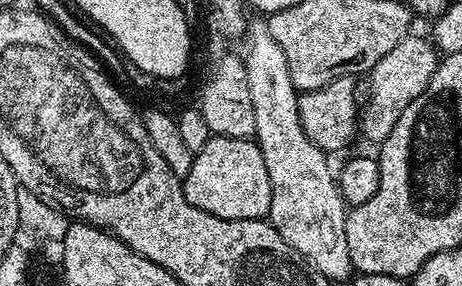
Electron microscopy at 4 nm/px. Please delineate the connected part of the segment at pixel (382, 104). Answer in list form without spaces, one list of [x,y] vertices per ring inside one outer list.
[[[409,34],[397,42],[397,46],[393,46],[393,50],[389,50],[389,54],[385,54],[385,58],[381,58],[381,62],[377,62],[377,66],[366,73],[367,104],[365,100],[361,112],[361,136],[367,140],[381,142],[391,133],[405,106],[409,106],[409,102],[413,102],[413,98],[417,98],[421,90],[429,86],[429,78],[433,78],[435,68],[439,65],[441,56],[435,44],[426,35],[415,35]]]

